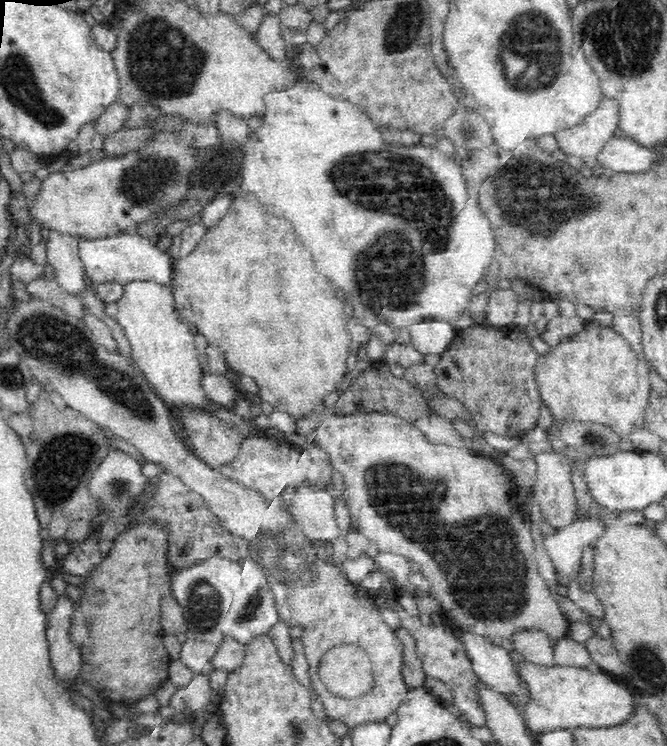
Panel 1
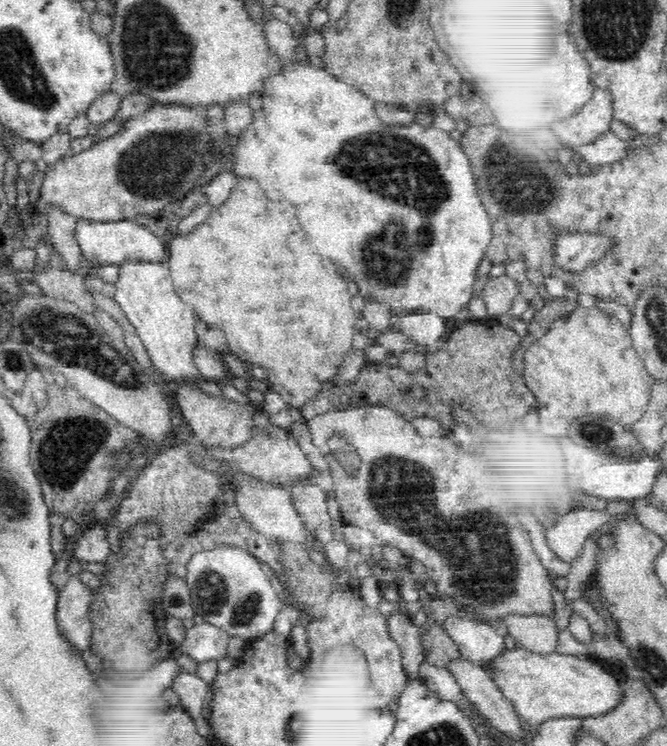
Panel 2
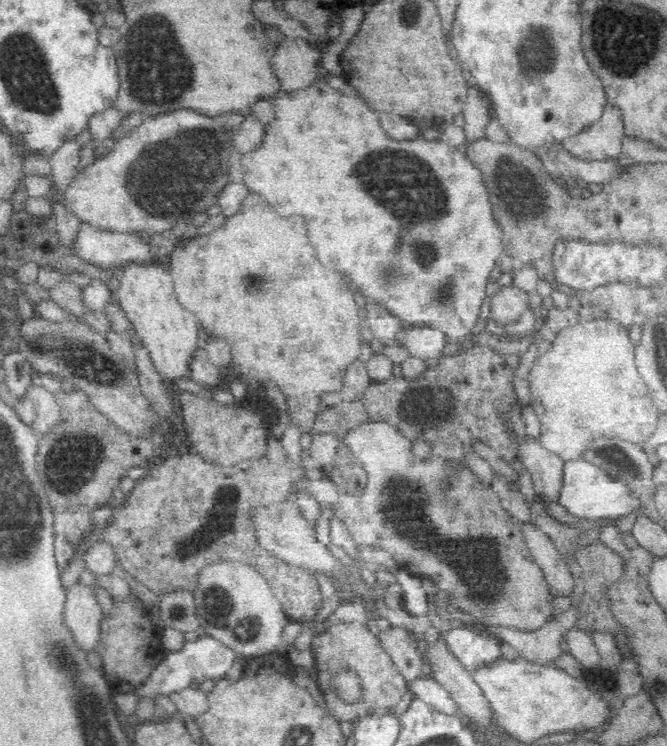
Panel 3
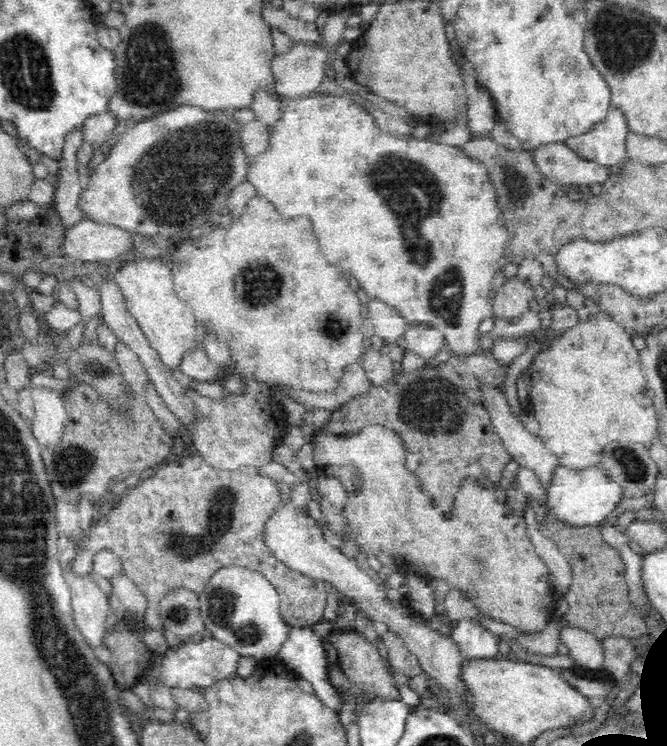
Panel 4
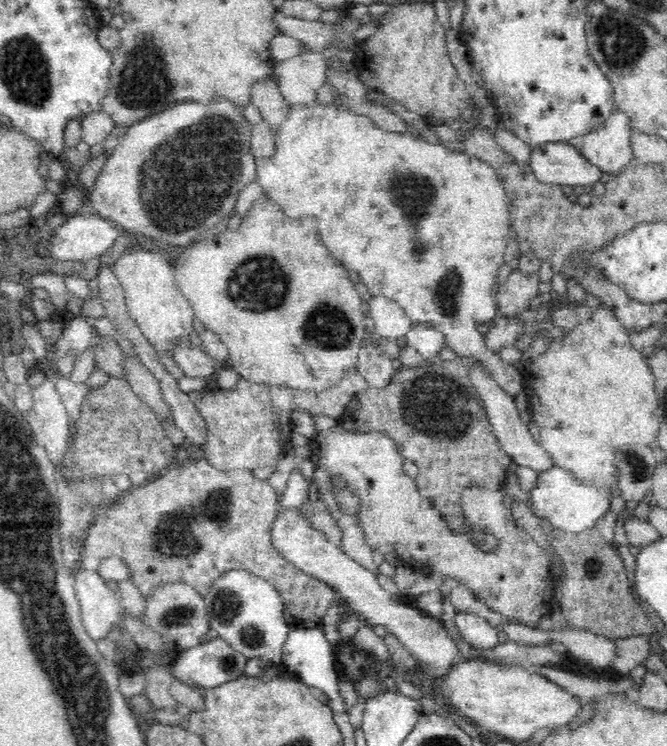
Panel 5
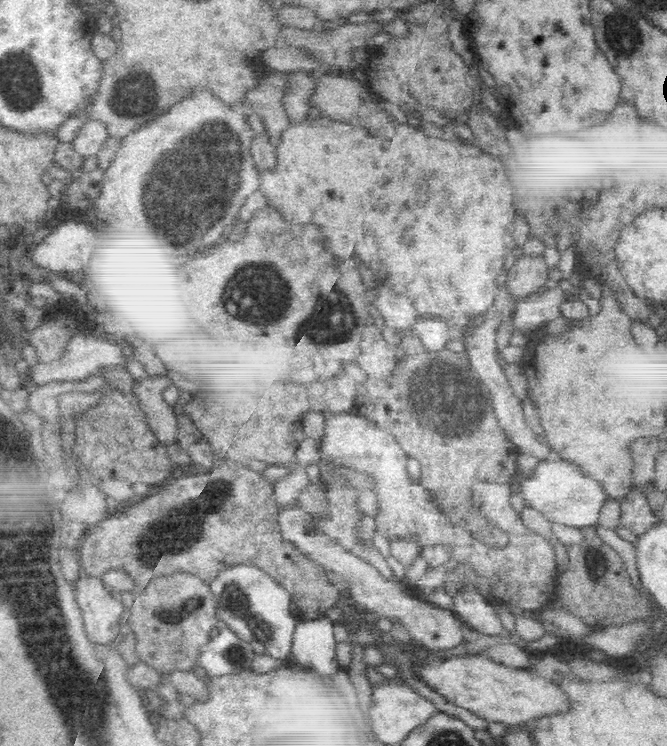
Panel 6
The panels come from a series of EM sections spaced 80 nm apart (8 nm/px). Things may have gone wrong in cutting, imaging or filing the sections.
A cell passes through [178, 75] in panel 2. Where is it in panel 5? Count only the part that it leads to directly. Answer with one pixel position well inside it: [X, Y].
[179, 45]

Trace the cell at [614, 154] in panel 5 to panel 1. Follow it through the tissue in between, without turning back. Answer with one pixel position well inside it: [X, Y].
[586, 139]

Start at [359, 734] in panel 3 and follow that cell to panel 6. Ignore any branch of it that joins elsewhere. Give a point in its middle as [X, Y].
[396, 711]

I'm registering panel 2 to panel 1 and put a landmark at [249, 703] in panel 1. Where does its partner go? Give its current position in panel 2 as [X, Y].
[246, 697]

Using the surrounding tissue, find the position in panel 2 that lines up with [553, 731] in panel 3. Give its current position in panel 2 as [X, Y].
[555, 715]

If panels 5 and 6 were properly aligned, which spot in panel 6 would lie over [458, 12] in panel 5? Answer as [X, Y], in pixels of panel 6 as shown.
[462, 4]

